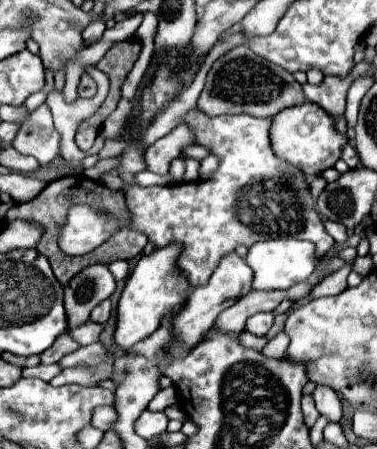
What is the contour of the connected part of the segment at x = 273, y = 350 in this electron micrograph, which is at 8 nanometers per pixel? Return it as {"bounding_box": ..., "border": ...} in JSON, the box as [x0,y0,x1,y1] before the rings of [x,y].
{"bounding_box":[262,331,290,359],"border":[[[280,331],[274,339],[270,339],[270,343],[268,343],[262,351],[266,353],[266,357],[274,357],[274,359],[278,359],[278,357],[284,357],[284,351],[286,351],[288,343],[290,343],[288,335],[286,335],[284,331]]]}

